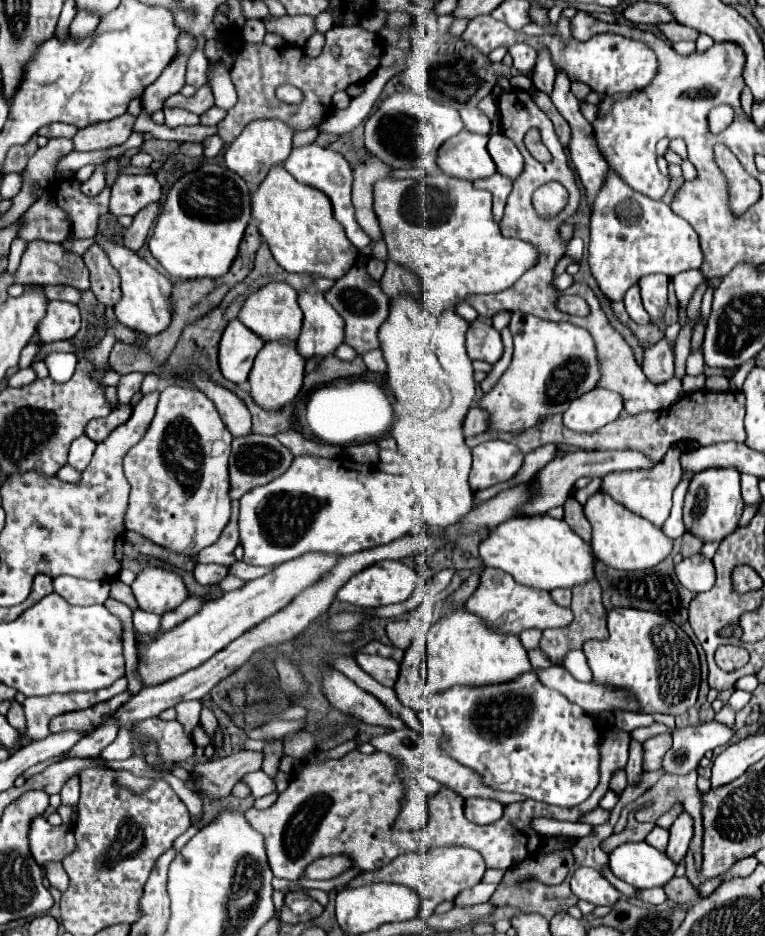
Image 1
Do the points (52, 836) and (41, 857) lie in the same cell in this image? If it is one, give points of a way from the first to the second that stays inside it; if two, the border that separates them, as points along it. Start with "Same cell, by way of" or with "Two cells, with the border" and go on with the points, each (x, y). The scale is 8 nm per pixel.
Same cell, by way of (37, 852)

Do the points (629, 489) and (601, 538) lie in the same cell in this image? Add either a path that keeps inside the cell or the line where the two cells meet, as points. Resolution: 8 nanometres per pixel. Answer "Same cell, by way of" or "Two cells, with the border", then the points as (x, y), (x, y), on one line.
Two cells, with the border (600, 491), (611, 494), (612, 498), (615, 498), (620, 504), (627, 506), (628, 510), (647, 518), (652, 524), (661, 527)

